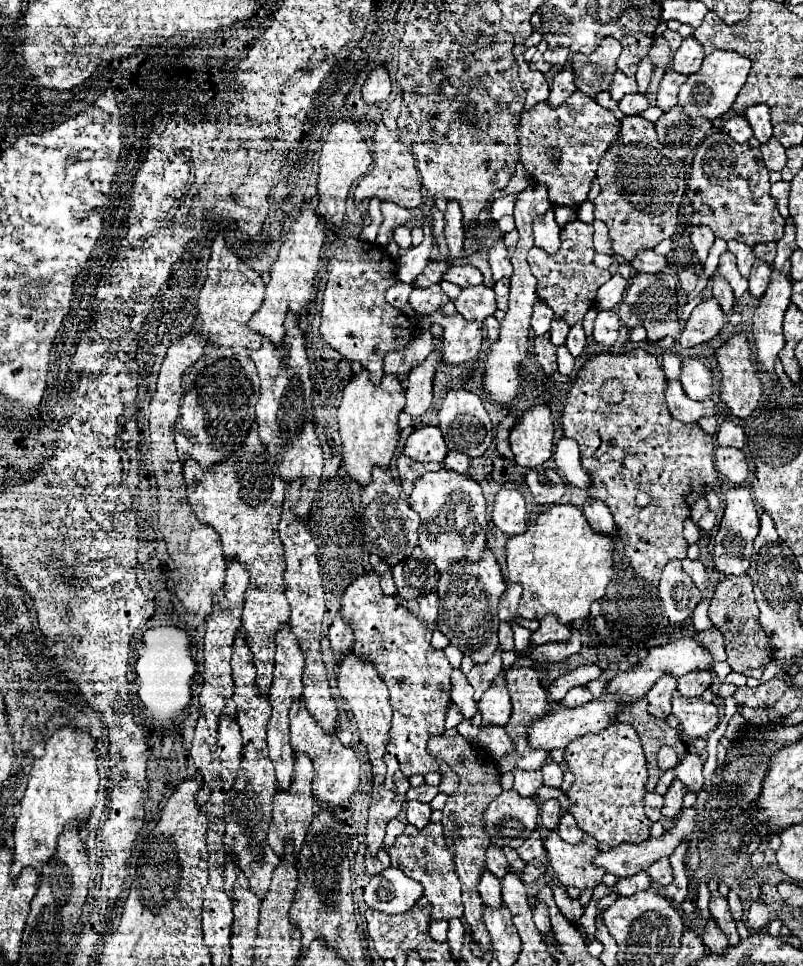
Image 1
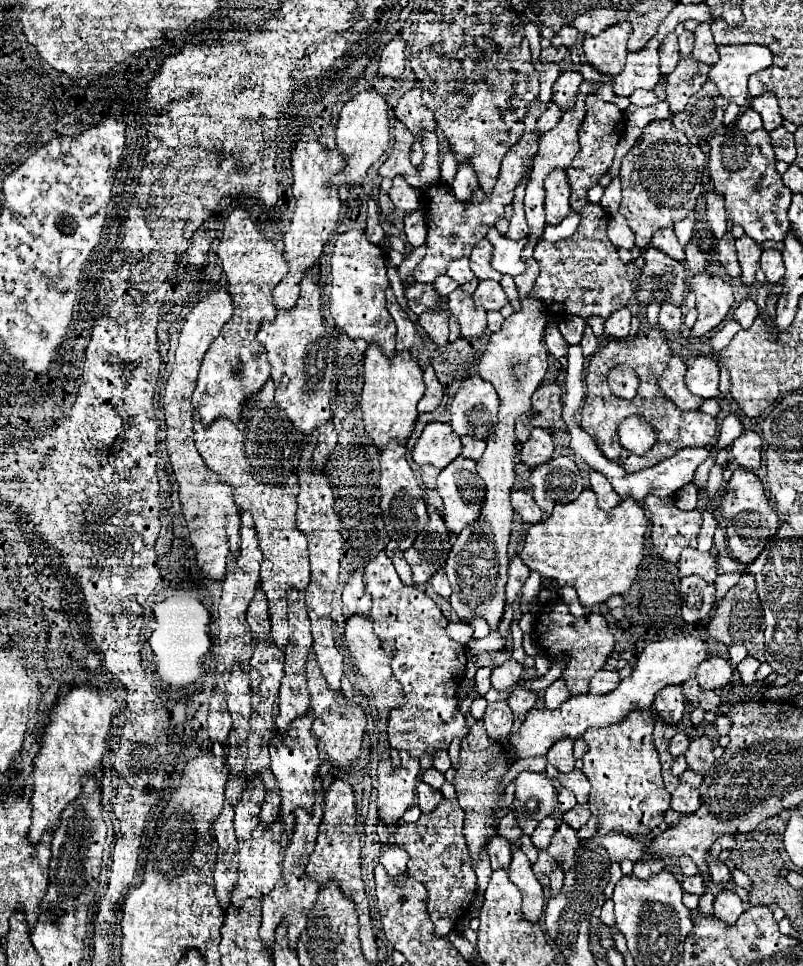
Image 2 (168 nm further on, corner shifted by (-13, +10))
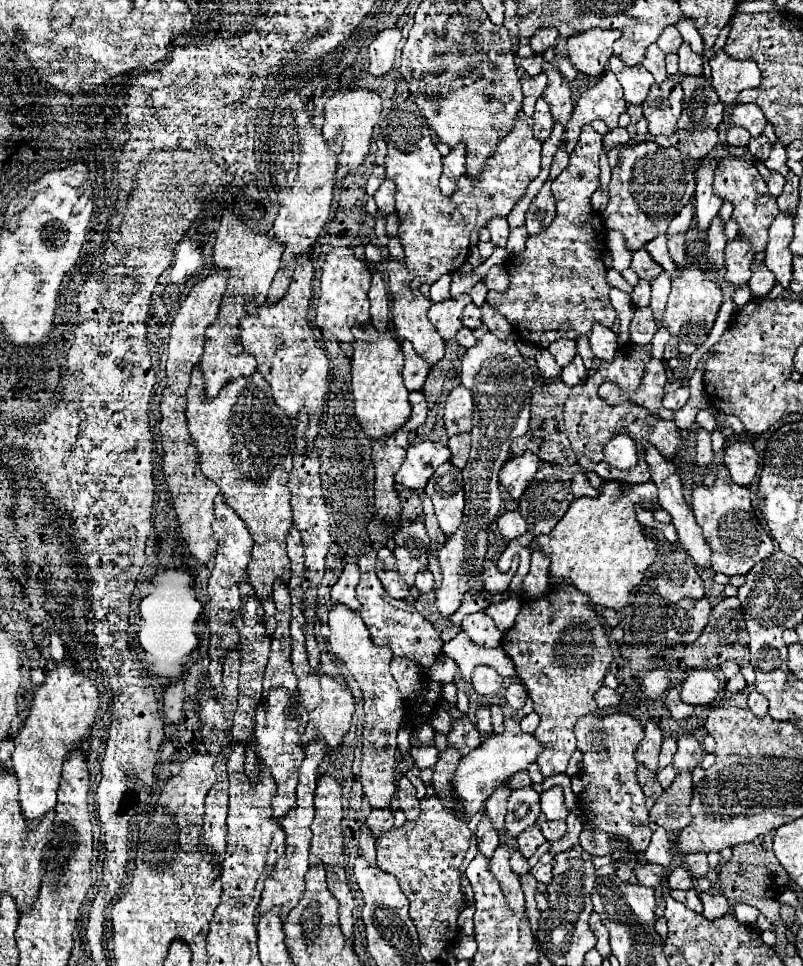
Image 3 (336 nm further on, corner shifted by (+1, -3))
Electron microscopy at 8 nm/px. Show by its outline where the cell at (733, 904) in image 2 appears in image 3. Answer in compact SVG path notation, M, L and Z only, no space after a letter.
M712 887L706 893L700 893L700 899L702 899L702 905L704 905L704 911L702 913L710 921L712 919L718 919L718 917L724 917L728 913L728 909L730 909L726 897L722 895L722 891L718 887Z

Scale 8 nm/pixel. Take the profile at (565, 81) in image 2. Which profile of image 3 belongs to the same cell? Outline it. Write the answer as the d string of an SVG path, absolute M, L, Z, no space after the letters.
M542 97L536 101L536 111L534 111L532 119L534 119L534 125L532 125L534 137L536 137L540 143L544 143L544 141L550 137L554 123L552 123L550 107L548 107L548 103L546 103Z

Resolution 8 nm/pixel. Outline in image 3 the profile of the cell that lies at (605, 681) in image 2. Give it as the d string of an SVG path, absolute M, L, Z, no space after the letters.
M602 687L598 693L596 693L596 703L598 707L610 707L610 705L620 705L620 699L622 695L618 695L618 691L614 689L608 689L608 687Z

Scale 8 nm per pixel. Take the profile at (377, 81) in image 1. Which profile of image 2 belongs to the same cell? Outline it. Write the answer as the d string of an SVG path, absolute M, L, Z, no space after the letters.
M396 36L396 38L382 50L382 60L380 60L378 76L400 78L400 76L404 74L404 48L406 48L404 38L402 38L402 36Z

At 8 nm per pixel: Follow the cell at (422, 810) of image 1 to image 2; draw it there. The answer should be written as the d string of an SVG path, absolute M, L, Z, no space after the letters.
M424 782L418 784L416 792L418 792L418 806L420 806L420 810L422 810L424 814L432 812L432 810L442 802L442 792L436 790L436 788L430 788L430 786L424 784Z

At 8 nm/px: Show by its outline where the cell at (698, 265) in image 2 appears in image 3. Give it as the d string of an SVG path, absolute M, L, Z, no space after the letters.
M682 233L670 235L670 237L668 237L668 249L670 249L670 255L672 255L674 263L676 263L678 267L684 267L686 264L685 235Z

